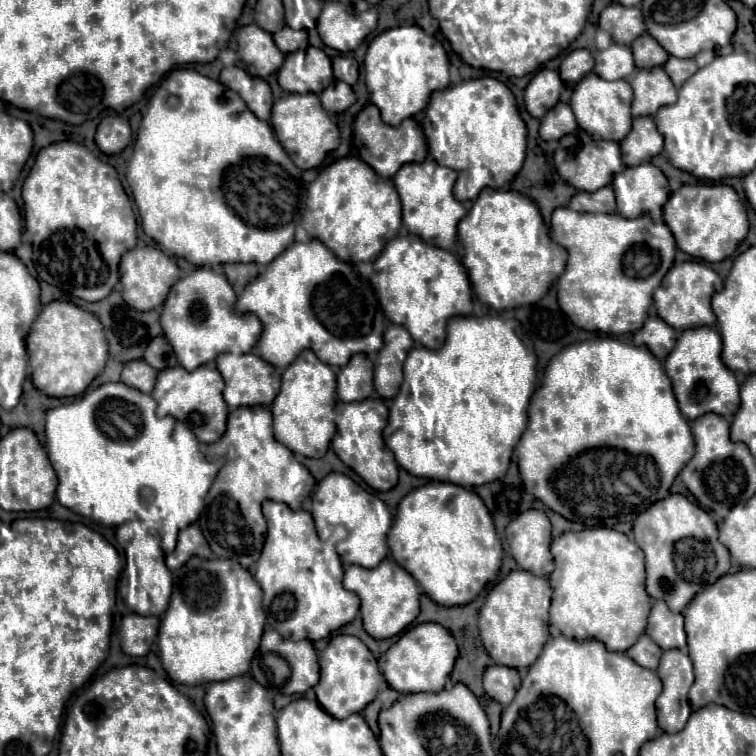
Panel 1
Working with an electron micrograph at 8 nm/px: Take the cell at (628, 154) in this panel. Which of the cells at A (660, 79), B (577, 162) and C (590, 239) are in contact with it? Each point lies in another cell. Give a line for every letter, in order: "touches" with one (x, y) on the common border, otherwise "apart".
A: touches (643, 116)
B: touches (621, 156)
C: apart

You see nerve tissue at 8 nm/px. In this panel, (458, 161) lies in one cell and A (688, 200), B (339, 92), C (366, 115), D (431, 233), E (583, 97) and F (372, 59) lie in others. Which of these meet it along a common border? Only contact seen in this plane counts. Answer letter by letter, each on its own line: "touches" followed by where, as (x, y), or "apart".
A: apart
B: apart
C: touches (425, 139)
D: touches (455, 180)
E: apart
F: touches (434, 92)

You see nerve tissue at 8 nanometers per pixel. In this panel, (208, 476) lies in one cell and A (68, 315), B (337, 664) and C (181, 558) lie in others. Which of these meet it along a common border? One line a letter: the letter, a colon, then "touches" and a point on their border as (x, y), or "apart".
A: touches (77, 396)
B: apart
C: touches (178, 536)

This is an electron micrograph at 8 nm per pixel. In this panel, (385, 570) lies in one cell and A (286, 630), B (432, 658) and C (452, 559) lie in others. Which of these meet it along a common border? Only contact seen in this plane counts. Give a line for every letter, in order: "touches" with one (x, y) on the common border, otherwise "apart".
A: touches (351, 591)
B: touches (407, 628)
C: touches (407, 571)

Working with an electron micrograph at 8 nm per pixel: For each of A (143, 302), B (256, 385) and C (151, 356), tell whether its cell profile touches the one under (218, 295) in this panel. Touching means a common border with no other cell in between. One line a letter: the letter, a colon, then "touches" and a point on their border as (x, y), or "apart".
A: touches (168, 291)
B: touches (232, 352)
C: touches (171, 348)

